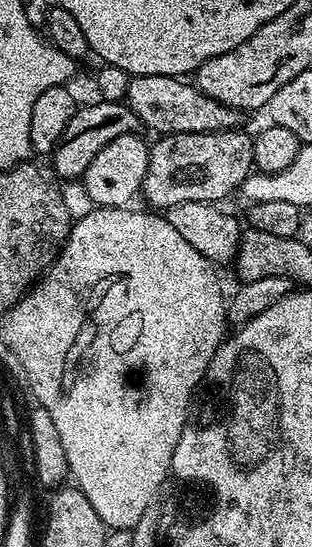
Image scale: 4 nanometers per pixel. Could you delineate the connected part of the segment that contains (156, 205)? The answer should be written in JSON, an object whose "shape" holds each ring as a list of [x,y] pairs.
{"shape":[[[244,129],[215,131],[213,133],[185,133],[160,135],[150,145],[149,164],[140,188],[142,199],[146,199],[152,209],[166,210],[184,202],[220,203],[231,192],[236,193],[254,169],[253,139]]]}

